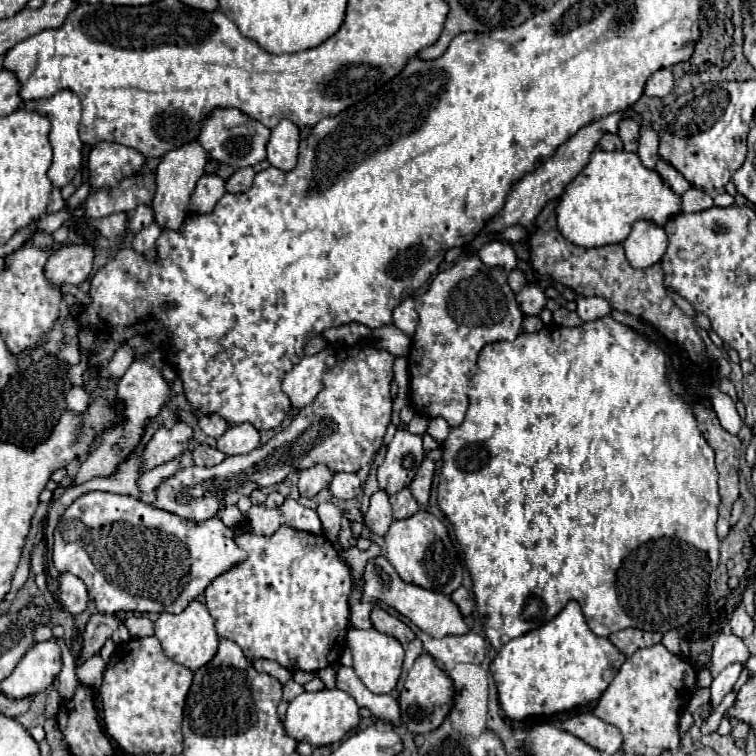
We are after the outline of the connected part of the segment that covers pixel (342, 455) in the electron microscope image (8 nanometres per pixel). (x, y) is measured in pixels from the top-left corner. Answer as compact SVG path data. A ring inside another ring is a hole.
M370 345L340 349L336 365L326 371L324 389L310 405L300 409L288 429L252 453L226 457L224 463L214 467L194 465L182 469L158 487L158 499L154 505L184 519L206 521L216 515L222 501L236 505L236 501L248 497L252 489L280 483L292 469L306 469L324 463L334 471L356 473L378 453L382 437L390 425L392 361L394 355Z

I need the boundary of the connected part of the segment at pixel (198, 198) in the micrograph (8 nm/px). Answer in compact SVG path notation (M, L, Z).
M204 175L196 183L196 189L190 197L190 209L196 213L210 213L224 193L226 193L226 187L224 187L222 177Z

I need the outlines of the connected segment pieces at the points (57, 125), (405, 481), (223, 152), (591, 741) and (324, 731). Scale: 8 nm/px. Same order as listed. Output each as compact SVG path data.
M60 91L50 99L42 99L42 101L30 101L26 105L26 109L30 111L38 111L40 115L46 115L52 123L50 129L50 143L54 149L54 159L52 159L52 167L48 169L48 177L56 187L64 187L66 183L70 183L78 171L78 167L82 165L82 141L78 139L78 127L80 127L80 119L82 119L82 105L80 99L72 93L72 91Z
M396 431L392 443L388 445L386 457L378 467L378 487L388 495L398 493L408 487L424 459L422 437L408 431Z
M214 109L210 115L206 115L200 123L200 135L198 141L202 147L206 147L208 155L220 163L232 165L234 169L250 167L266 159L266 143L270 139L270 129L262 125L260 121L248 117L240 109Z
M580 713L580 715L566 719L564 729L568 733L580 737L594 749L608 753L608 755L614 755L616 751L620 751L622 743L624 743L622 733L614 725L596 717L594 713Z
M322 689L314 693L304 691L294 701L290 701L284 717L286 735L296 741L310 743L312 747L340 743L352 729L358 727L358 723L360 723L360 707L348 693L340 689Z

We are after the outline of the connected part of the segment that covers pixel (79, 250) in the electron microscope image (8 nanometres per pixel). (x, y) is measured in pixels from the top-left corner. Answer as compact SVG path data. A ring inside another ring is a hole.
M64 245L60 247L46 263L46 277L54 283L72 283L78 285L88 279L94 263L92 247Z

